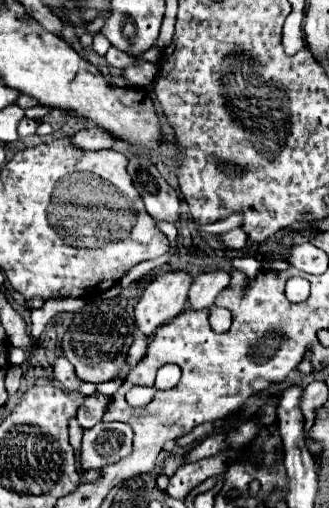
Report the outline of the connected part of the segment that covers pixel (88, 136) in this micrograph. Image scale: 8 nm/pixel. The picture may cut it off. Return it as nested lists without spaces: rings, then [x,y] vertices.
[[[88,124],[88,128],[76,132],[74,136],[68,136],[78,148],[84,150],[98,150],[98,148],[112,148],[114,136],[106,132],[104,128],[98,128],[96,124]]]

